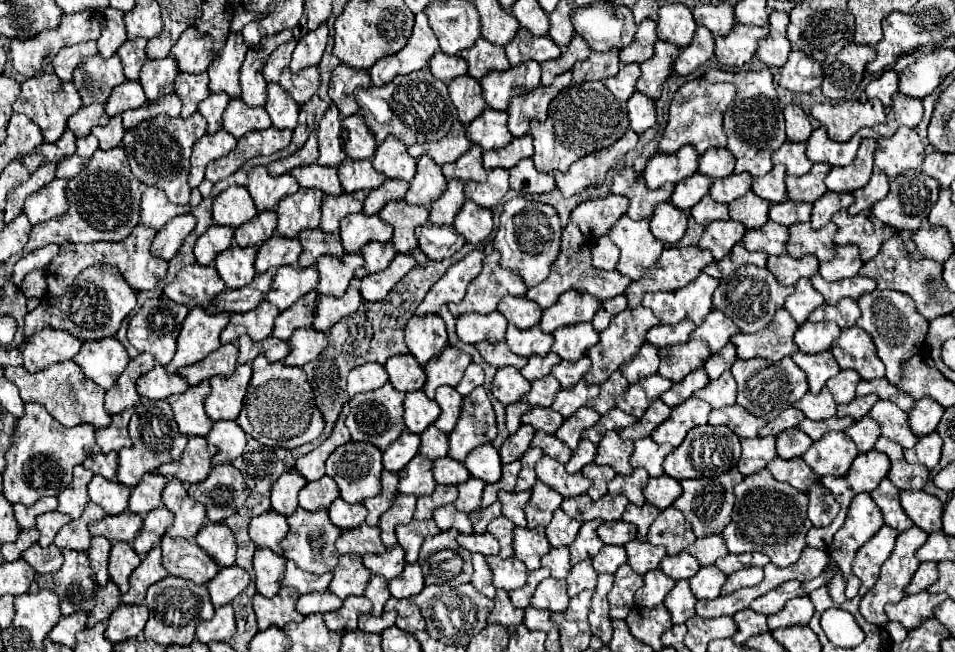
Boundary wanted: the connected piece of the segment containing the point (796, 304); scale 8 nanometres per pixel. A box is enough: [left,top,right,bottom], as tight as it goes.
[784,278,824,324]

